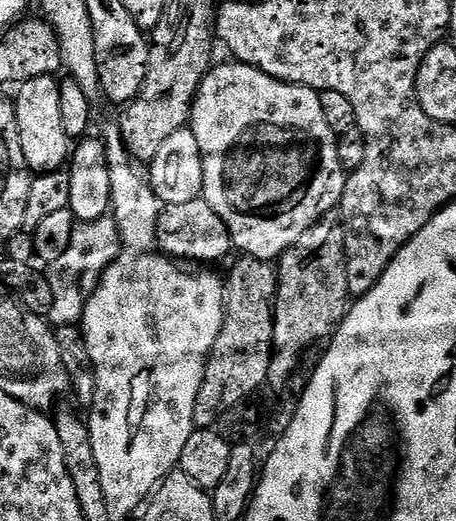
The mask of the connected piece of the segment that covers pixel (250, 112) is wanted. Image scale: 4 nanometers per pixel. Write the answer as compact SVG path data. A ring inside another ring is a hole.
M230 60L220 66L214 65L205 75L201 86L197 89L197 98L193 102L191 115L191 129L195 140L199 140L199 152L203 160L203 188L201 189L205 203L217 213L227 224L229 235L234 247L242 255L274 260L292 251L291 244L275 244L275 238L259 238L261 228L267 228L271 222L247 222L243 216L235 216L235 212L225 202L223 186L221 186L221 166L223 154L229 158L229 150L233 148L231 142L237 134L253 124L259 122L263 126L305 126L305 128L327 128L327 116L324 115L324 101L318 91L310 86L294 86L281 82L277 78L267 76L259 68L249 66L246 62Z

